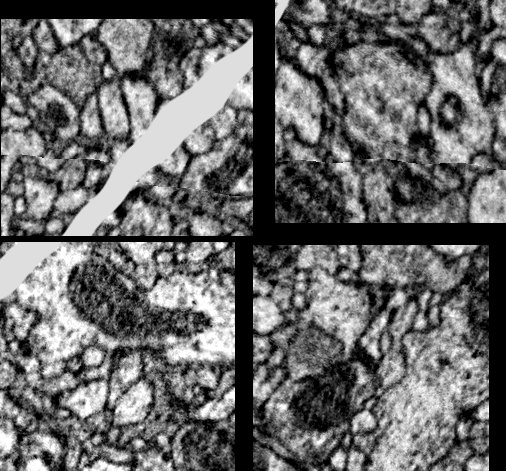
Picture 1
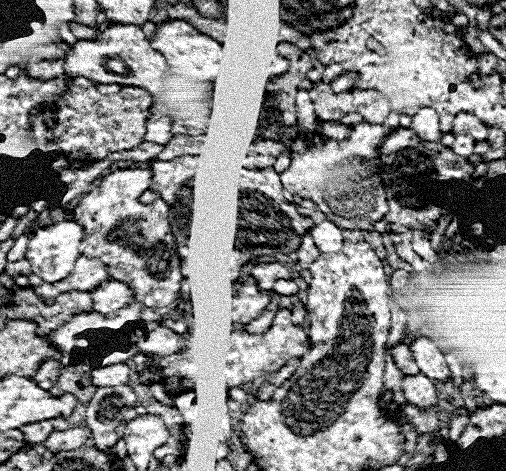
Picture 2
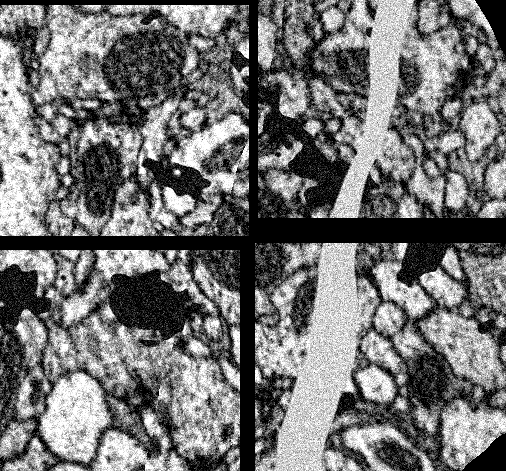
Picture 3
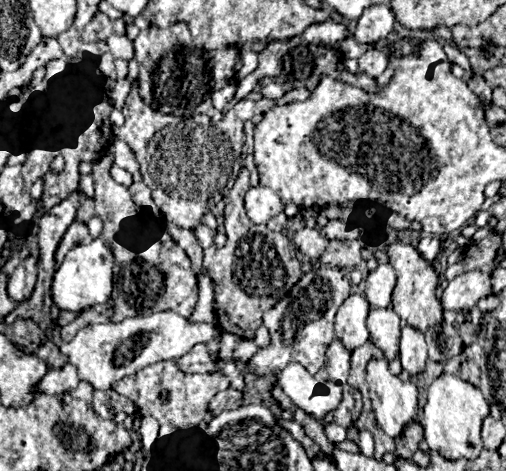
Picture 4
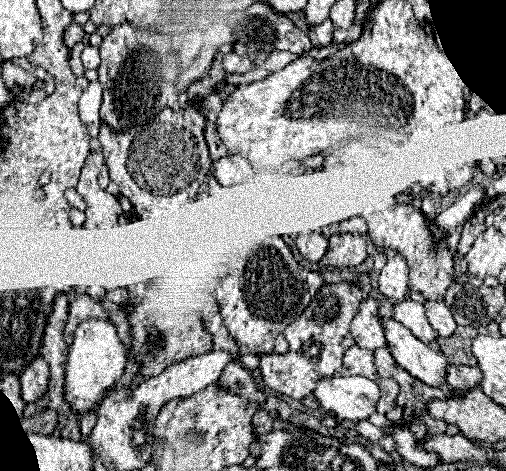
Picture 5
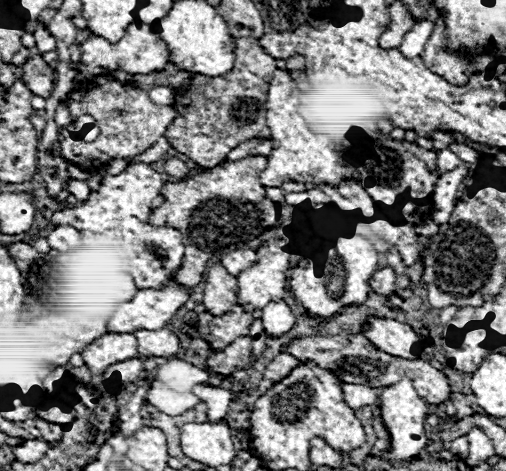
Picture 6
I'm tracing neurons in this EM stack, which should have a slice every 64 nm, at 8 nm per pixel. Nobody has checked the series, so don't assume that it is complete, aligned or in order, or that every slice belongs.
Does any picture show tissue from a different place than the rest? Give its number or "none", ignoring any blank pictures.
none

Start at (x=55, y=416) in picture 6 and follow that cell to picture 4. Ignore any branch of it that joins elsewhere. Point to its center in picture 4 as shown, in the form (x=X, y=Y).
(x=493, y=432)

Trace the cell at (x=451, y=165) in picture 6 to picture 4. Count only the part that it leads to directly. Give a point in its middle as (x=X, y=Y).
(x=122, y=46)

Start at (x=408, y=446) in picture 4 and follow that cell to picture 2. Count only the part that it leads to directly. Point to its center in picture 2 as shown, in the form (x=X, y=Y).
(x=49, y=371)

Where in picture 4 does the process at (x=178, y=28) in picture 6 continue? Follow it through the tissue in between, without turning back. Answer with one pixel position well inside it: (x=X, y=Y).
(x=85, y=281)

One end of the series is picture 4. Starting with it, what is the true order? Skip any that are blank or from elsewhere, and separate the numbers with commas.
4, 5, 2, 1, 3, 6

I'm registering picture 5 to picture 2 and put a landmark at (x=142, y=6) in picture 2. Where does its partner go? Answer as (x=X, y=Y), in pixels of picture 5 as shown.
(x=70, y=447)

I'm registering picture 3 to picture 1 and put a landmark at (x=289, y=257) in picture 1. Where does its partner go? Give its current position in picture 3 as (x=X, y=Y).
(x=191, y=263)

